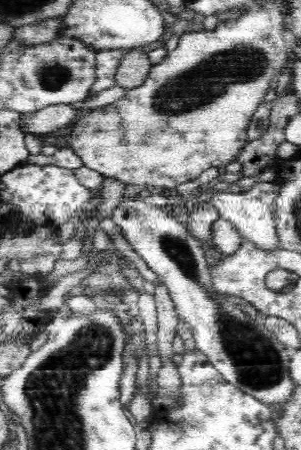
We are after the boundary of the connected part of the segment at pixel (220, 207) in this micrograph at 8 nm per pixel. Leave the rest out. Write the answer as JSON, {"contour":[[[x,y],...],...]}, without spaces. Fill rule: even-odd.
{"contour":[[[259,182],[253,184],[247,191],[223,192],[209,190],[206,188],[205,199],[211,203],[218,211],[219,218],[223,218],[232,224],[240,235],[246,237],[246,240],[256,243],[256,247],[262,249],[280,249],[277,239],[276,223],[274,220],[275,200],[280,192],[280,183]]]}

